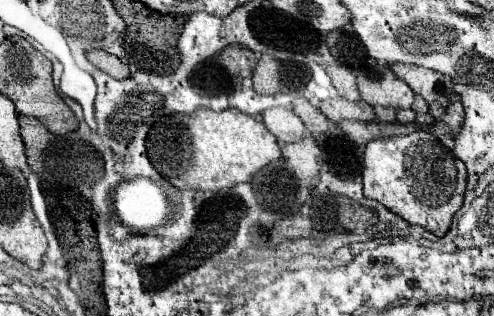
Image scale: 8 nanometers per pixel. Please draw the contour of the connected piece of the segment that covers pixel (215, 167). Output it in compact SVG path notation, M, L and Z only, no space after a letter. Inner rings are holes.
M198 108L192 114L164 116L150 128L146 152L158 174L172 186L212 192L248 182L252 174L280 158L280 146L268 128L258 118L236 108L226 108L222 112Z

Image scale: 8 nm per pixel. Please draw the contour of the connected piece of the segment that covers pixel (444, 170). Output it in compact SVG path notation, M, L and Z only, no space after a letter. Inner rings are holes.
M428 132L378 138L364 148L364 196L378 200L410 224L444 236L464 200L466 168L440 140Z

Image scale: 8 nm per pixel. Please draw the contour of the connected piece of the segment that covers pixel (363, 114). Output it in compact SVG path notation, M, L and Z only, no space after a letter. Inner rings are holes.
M346 98L324 100L318 108L332 122L340 122L340 120L364 120L364 122L370 122L370 120L374 120L374 108L372 106L368 106L364 102L348 102Z

